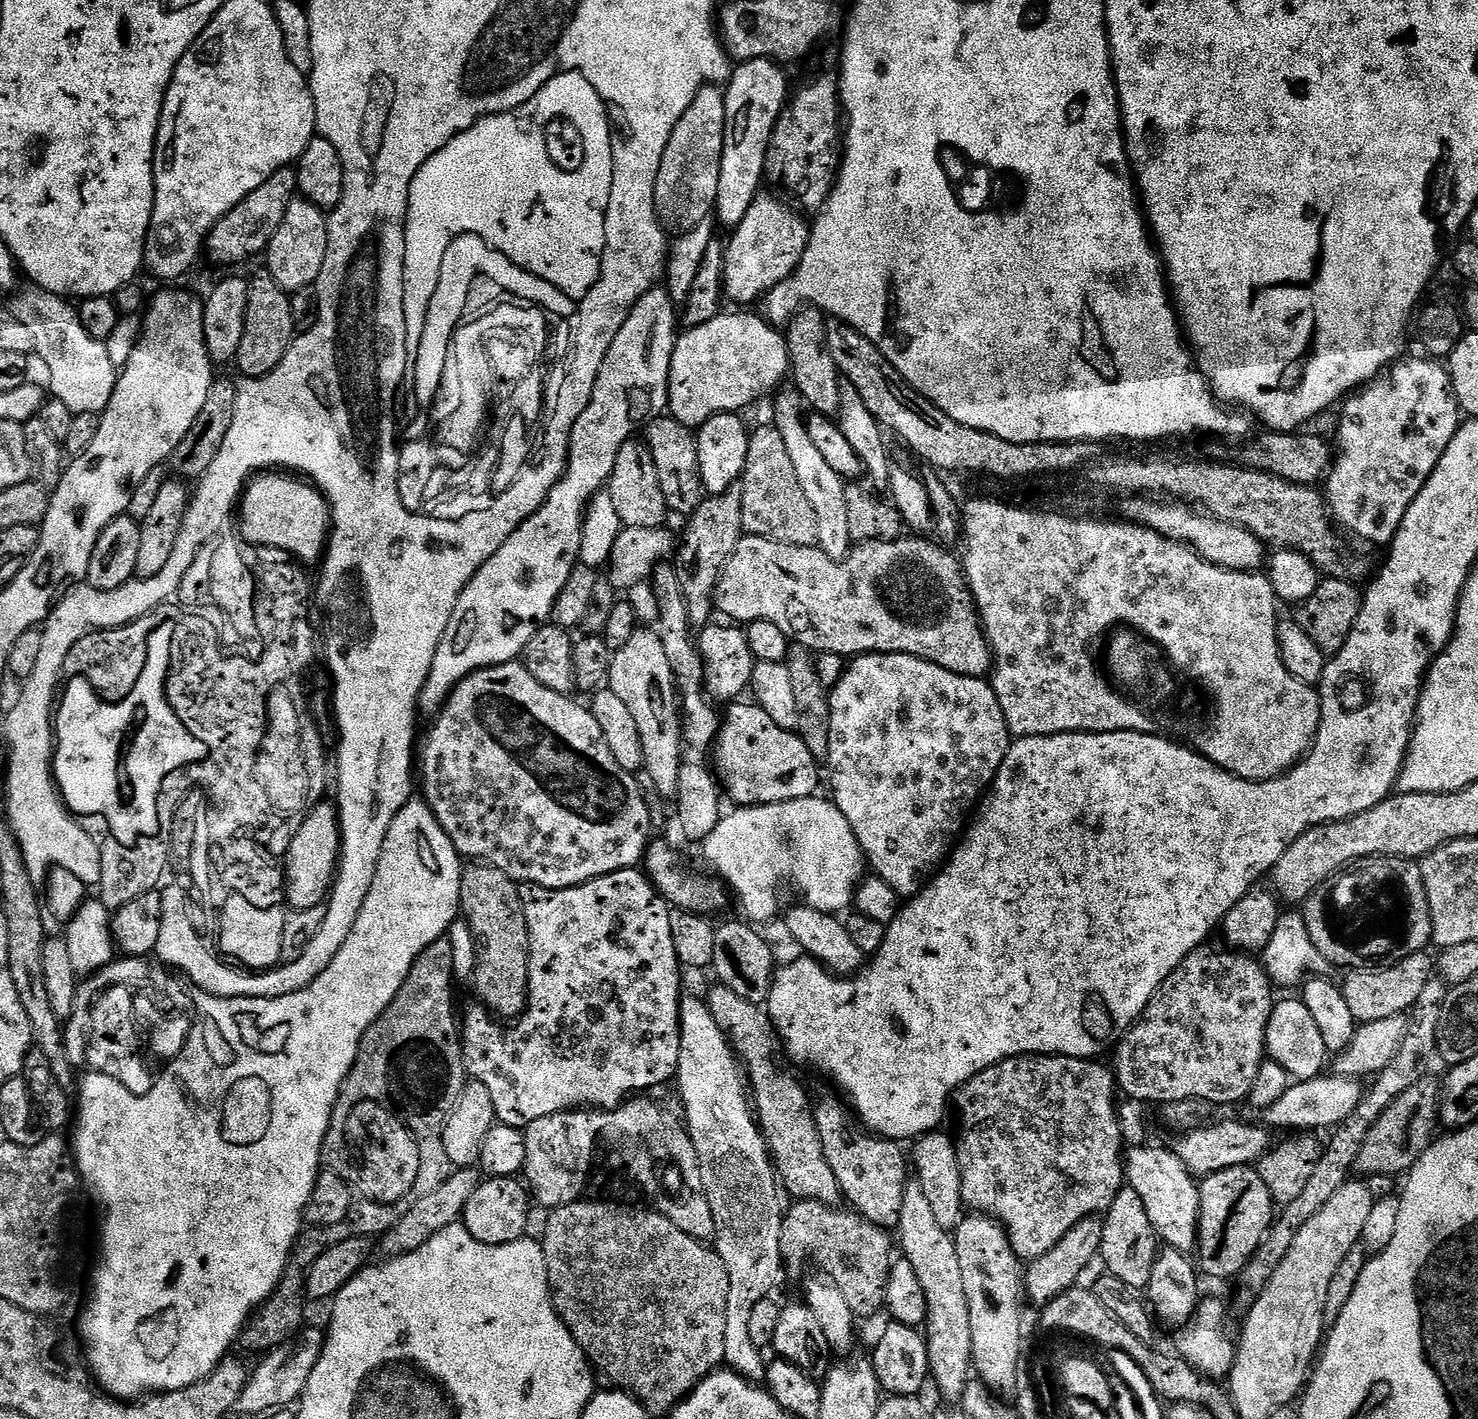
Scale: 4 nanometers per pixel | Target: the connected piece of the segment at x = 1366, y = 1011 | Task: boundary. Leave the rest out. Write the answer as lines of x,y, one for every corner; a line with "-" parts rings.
1427,951
1415,952
1400,958
1397,964
1389,968
1367,968
1352,970
1342,980
1342,991
1346,998
1346,1006
1350,1006
1350,1014
1360,1024
1382,1022
1382,1018
1394,1018
1411,1013
1418,1002
1418,996
1425,989
1428,981
1434,976
1434,960
1428,957

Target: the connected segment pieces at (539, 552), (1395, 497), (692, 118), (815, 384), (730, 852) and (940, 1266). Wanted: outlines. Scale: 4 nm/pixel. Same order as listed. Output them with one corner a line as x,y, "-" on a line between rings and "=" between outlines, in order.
657,286
649,290
628,312
622,330
614,338
606,358
602,362
602,370
598,374
598,382
594,394
590,398
590,406
582,410
582,418
574,424
570,433
568,448
568,466
560,481
552,488
544,505
537,510
474,574
474,578
464,587
464,592
454,606
454,614
438,642
438,650
434,654
432,669
428,672
428,681
420,691
419,703
433,710
444,707
447,698
457,684
479,672
481,668
492,668
496,664
513,663
527,648
530,638
543,625
549,623
552,607
566,586
566,578
575,570
582,556
584,546
584,518
589,504
611,481
614,462
618,462
618,450
628,440
637,435
636,428
643,429
653,417
658,417
668,407
668,375
670,362
676,349
678,339
678,308
673,303
667,287
=
1432,358
1408,359
1393,364
1343,401
1339,409
1340,425
1334,439
1334,459
1322,484
1333,521
1368,544
1391,545
1398,526
1402,526
1402,518
1406,518
1406,510
1410,510
1410,502
1414,502
1422,486
1426,486
1434,466
1438,466
1442,454
1446,454
1446,446
1450,446
1462,423
1462,413
1452,393
1452,378
1447,367
=
706,86
694,98
694,102
682,114
678,126
674,126
674,134
662,154
662,162
656,179
656,211
667,231
681,234
694,230
703,220
713,215
718,194
718,178
722,170
722,150
728,129
726,116
725,93
716,86
=
805,306
786,325
786,337
791,360
790,376
792,380
796,379
795,387
807,407
809,404
813,408
811,410
813,413
825,418
832,418
842,408
840,406
842,377
828,349
828,325
829,321
821,309
=
817,794
787,802
737,807
729,815
723,815
718,826
702,842
705,862
712,866
711,871
731,889
735,897
737,894
740,908
745,915
743,917
747,921
767,924
779,915
777,906
772,904
771,884
782,876
782,864
778,861
782,859
790,860
790,872
800,886
805,898
803,901
808,908
835,915
853,905
856,890
866,872
866,855
857,839
856,831
850,826
849,819
841,808
829,797
822,797
=
909,1182
904,1188
899,1232
899,1251
900,1248
904,1251
901,1252
903,1259
908,1260
914,1274
918,1274
918,1282
922,1286
924,1301
928,1307
928,1371
948,1402
959,1402
968,1389
974,1372
970,1306
966,1289
962,1286
962,1265
958,1262
953,1233
941,1226
938,1218
934,1218
934,1206
930,1206
930,1198
926,1198
919,1182

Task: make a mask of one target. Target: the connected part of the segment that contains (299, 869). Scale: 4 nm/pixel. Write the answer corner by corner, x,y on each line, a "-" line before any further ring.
321,802
303,820
292,836
291,846
284,858
285,901
293,910
310,909
325,903
329,897
339,867
340,813
335,803

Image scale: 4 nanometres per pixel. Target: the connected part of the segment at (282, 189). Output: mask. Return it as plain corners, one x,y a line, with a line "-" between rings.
289,166
278,170
258,190
246,194
238,206
234,206
212,228
206,241
206,256
216,264
240,264
243,260
252,260
256,255
267,253
268,244
278,234
278,226
282,226
282,218
286,218
286,210
297,195
296,169

